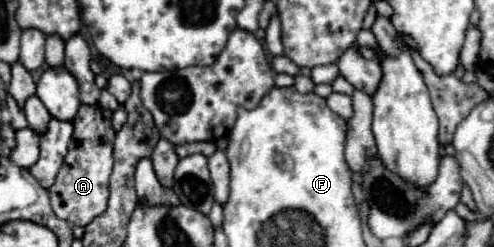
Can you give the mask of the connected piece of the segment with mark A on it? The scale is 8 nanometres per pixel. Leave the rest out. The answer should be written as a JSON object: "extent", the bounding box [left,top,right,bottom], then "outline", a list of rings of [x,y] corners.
{"extent":[48,104,112,226],"outline":[[[82,104],[74,118],[74,136],[68,146],[66,160],[56,176],[56,182],[48,190],[52,210],[58,218],[70,220],[78,226],[86,226],[94,216],[102,214],[108,206],[108,178],[112,172],[112,112],[100,104]]]}

